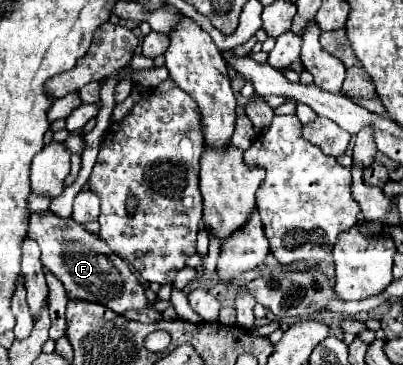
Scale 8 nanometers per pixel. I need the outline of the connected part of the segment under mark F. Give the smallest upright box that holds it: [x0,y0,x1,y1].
[27,212,147,314]

